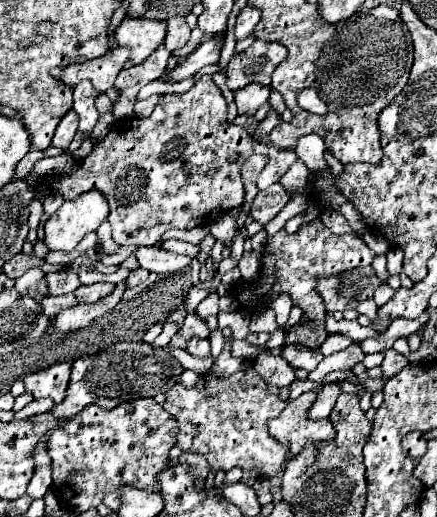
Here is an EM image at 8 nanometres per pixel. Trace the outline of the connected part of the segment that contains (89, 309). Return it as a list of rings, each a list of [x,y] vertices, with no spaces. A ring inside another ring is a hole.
[[[120,282],[116,286],[114,294],[104,296],[98,302],[92,302],[92,304],[76,304],[76,306],[70,306],[70,308],[62,310],[60,314],[56,314],[50,320],[50,328],[52,330],[58,330],[58,332],[72,332],[72,330],[86,328],[88,324],[92,324],[94,320],[98,320],[102,314],[106,314],[108,310],[112,310],[120,302],[124,290],[126,290],[126,286],[124,286],[124,282]]]

